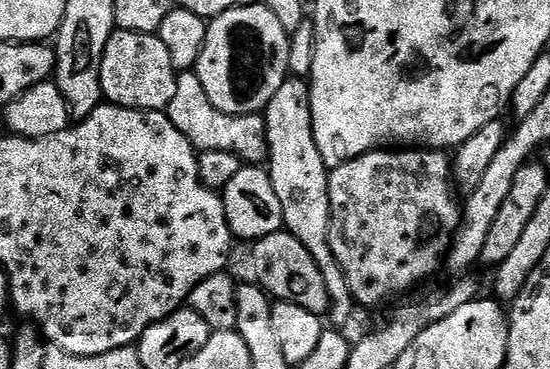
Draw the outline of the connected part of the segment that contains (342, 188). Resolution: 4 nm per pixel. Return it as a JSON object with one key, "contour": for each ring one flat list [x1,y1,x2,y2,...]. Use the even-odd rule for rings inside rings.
{"contour":[[379,149,330,171,330,248,359,304,374,307,393,295,402,295,424,282,441,263,443,266,462,221,454,195,452,159,442,149]]}

